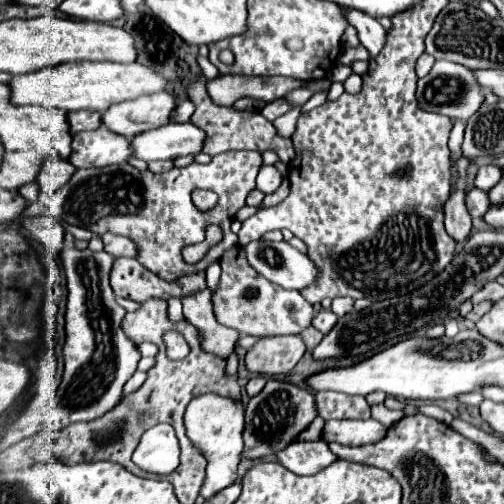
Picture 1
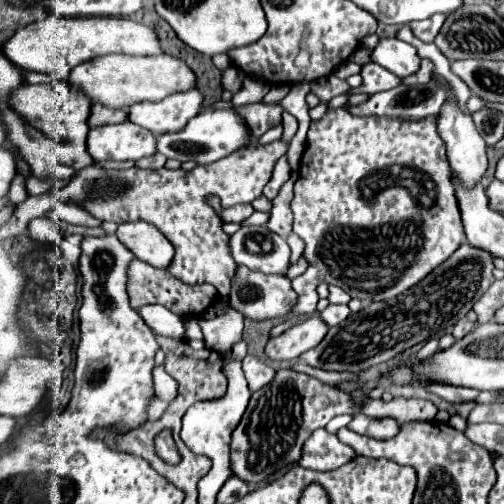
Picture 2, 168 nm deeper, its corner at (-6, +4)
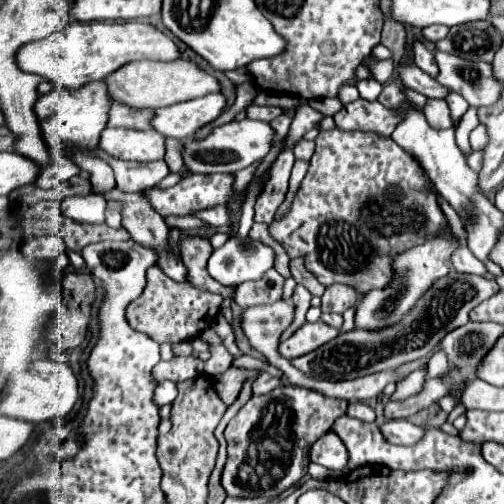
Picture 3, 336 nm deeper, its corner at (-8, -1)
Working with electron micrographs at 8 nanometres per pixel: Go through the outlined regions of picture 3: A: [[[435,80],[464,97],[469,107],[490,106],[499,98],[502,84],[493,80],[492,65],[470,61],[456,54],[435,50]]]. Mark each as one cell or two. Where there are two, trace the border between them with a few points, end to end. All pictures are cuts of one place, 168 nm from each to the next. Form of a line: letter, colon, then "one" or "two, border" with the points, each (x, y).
A: one

